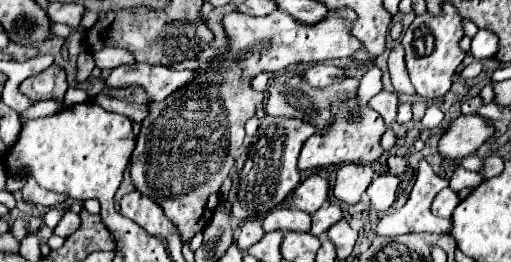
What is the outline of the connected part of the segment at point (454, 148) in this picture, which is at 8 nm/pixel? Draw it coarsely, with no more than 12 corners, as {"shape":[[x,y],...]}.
{"shape":[[460,115],[438,143],[464,159],[494,137],[492,121]]}

